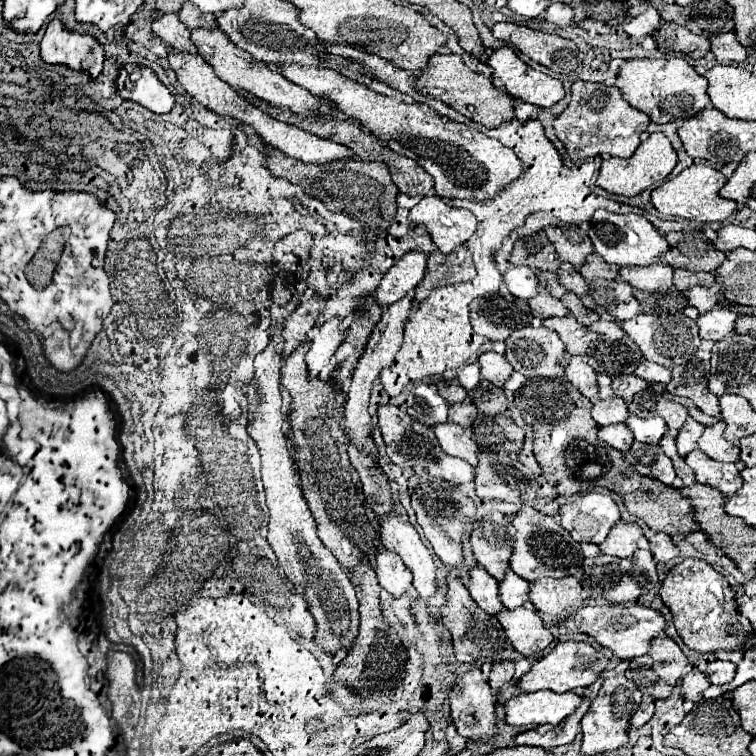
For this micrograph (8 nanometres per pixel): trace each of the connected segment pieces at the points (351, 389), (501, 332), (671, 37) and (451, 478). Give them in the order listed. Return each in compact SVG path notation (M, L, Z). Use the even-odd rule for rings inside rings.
M406 296L402 300L398 300L396 304L392 304L390 308L386 308L380 316L380 322L374 326L372 334L370 334L370 340L364 348L364 354L360 356L358 364L356 364L356 370L354 370L354 376L350 378L350 386L348 386L348 400L346 400L346 410L344 410L344 430L348 432L348 436L352 438L352 442L356 444L356 448L370 456L376 464L376 468L380 468L378 464L378 446L372 438L372 418L368 414L368 402L370 402L370 392L372 392L372 386L374 386L374 380L380 378L382 370L388 368L392 362L394 362L394 356L398 354L400 350L400 344L402 344L402 330L404 330L404 324L406 324L406 318L408 318L408 312L412 308L412 296Z
M508 292L482 296L470 304L472 328L488 340L506 340L514 328L530 324L532 318L528 302Z
M662 20L660 32L654 32L652 38L654 38L654 42L658 42L658 50L664 54L682 52L682 54L688 54L690 58L698 60L710 52L710 40L706 36L694 34L688 28L674 24L674 22Z
M442 456L438 460L438 466L442 470L442 478L450 484L470 484L474 480L474 468L466 460Z

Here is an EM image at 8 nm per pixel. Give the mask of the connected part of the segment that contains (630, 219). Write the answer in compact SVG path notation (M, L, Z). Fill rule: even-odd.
M596 210L590 220L590 240L594 250L608 262L618 266L646 266L660 260L660 254L666 252L668 244L656 226L638 214L614 214L608 210Z

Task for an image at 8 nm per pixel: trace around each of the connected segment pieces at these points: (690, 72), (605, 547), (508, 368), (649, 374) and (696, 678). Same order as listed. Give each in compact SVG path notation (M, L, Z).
M632 58L620 66L616 86L626 96L626 102L650 116L656 124L666 124L676 118L692 118L704 108L712 106L706 78L700 76L684 58Z
M620 520L610 530L606 542L600 544L600 550L602 550L602 554L608 554L608 556L628 558L638 550L638 540L642 536L644 536L644 532L638 524L628 524L628 522Z
M484 352L480 356L480 372L482 378L486 378L488 382L496 384L496 386L504 386L504 382L512 376L514 368L512 364L506 360L506 356L496 354L496 352Z
M648 360L640 362L634 374L644 378L646 382L660 382L660 384L668 384L670 376L672 376L672 372L668 368L660 366L660 364L654 364L654 362L648 362Z
M690 672L682 678L680 684L680 694L692 702L700 702L702 700L702 692L710 686L710 682L706 680L704 672Z

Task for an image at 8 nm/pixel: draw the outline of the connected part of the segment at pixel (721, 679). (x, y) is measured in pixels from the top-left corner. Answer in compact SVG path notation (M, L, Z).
M714 660L714 662L708 664L708 670L706 672L708 672L708 680L712 684L722 686L722 684L728 684L734 678L736 664L734 662L728 662L728 660Z

